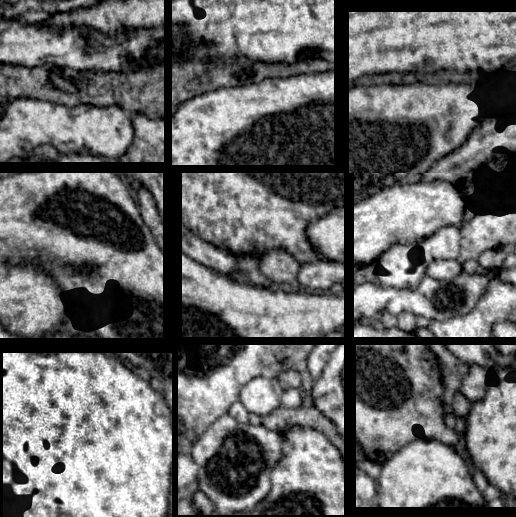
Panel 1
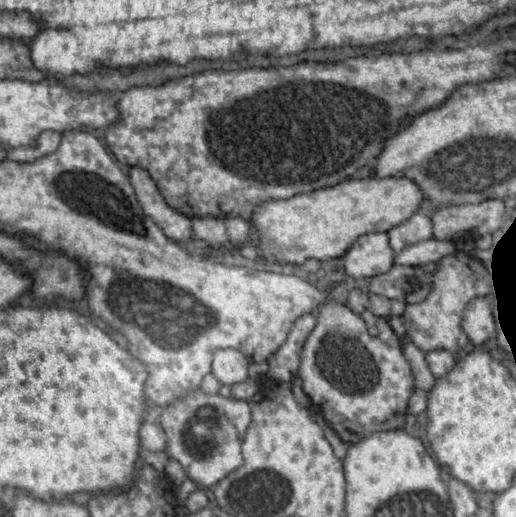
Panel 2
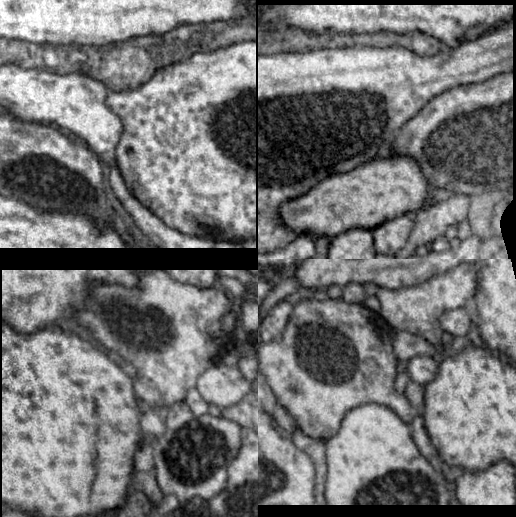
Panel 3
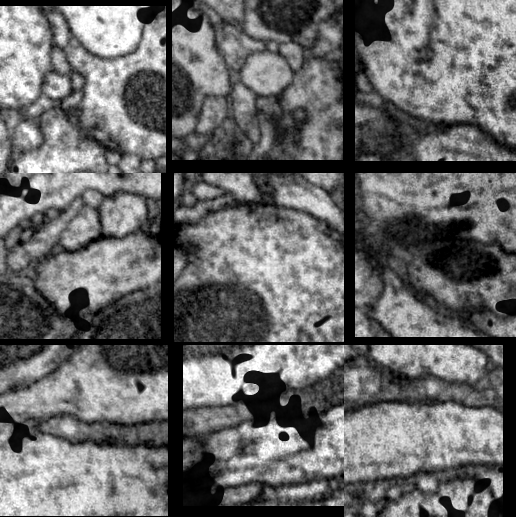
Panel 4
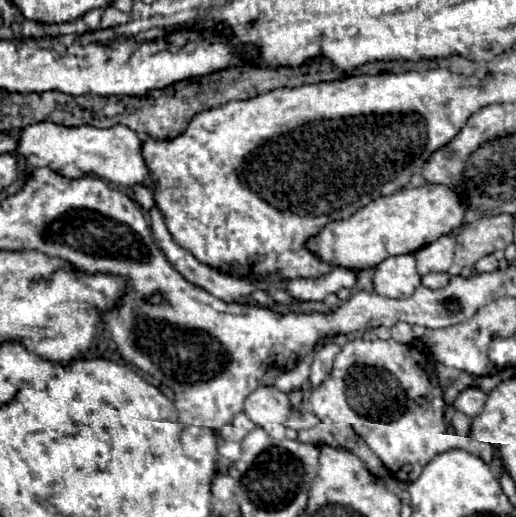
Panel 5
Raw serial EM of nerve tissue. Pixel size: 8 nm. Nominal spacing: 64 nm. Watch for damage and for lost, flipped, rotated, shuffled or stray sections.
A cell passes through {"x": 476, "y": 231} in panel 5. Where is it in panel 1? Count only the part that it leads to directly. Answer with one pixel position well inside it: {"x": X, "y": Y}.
{"x": 489, "y": 230}

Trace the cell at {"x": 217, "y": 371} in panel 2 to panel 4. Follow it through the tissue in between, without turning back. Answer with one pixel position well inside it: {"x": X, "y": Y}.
{"x": 267, "y": 72}

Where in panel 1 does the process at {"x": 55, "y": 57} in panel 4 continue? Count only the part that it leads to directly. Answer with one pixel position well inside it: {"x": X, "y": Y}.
{"x": 461, "y": 407}

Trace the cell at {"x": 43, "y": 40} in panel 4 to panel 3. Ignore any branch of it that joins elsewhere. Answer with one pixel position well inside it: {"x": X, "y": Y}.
{"x": 480, "y": 410}

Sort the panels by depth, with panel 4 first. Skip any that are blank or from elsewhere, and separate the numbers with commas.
4, 3, 5, 1, 2

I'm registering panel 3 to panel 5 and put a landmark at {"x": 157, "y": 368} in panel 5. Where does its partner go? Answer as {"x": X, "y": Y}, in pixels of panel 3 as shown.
{"x": 110, "y": 339}

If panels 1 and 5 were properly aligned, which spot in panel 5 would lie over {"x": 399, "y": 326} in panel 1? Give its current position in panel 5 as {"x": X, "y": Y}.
{"x": 394, "y": 335}

